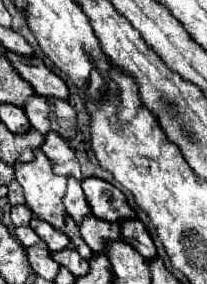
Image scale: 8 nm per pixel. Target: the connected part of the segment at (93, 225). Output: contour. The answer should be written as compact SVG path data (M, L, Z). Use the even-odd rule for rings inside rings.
M88 214L80 222L80 234L82 234L84 242L94 252L102 252L102 246L104 246L106 240L118 240L120 238L120 226L118 226L118 222L98 220L92 214Z

